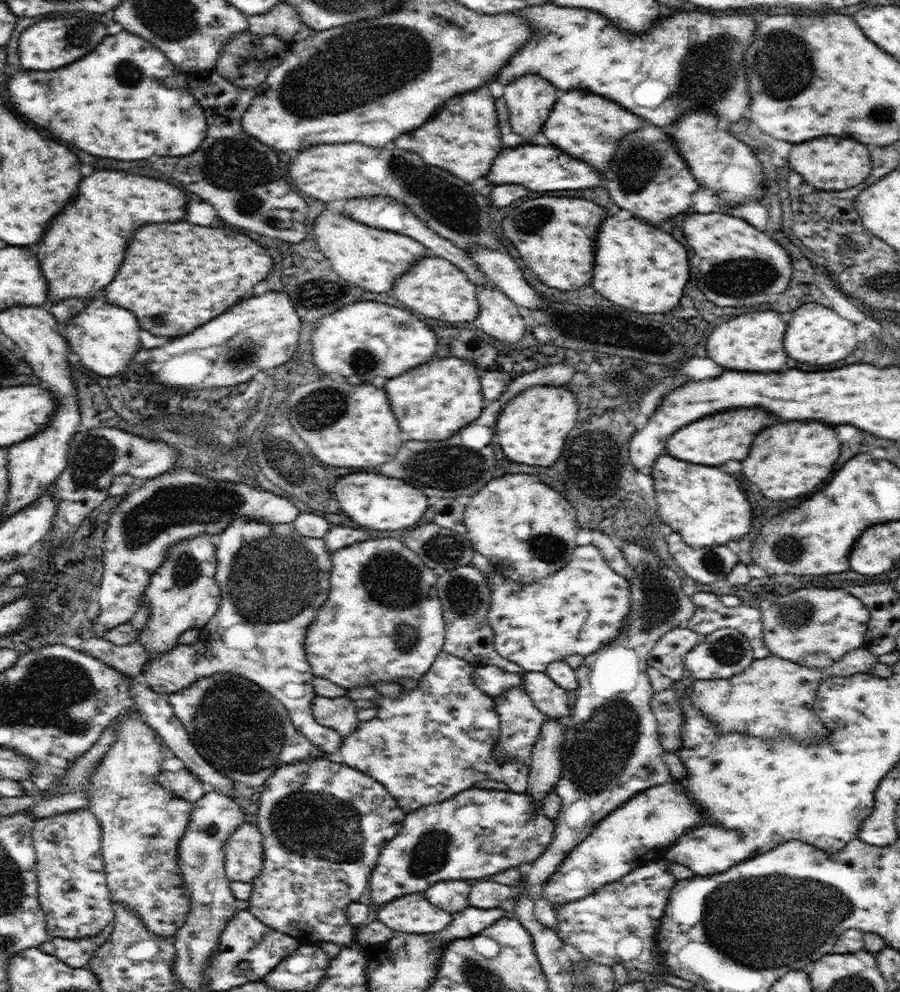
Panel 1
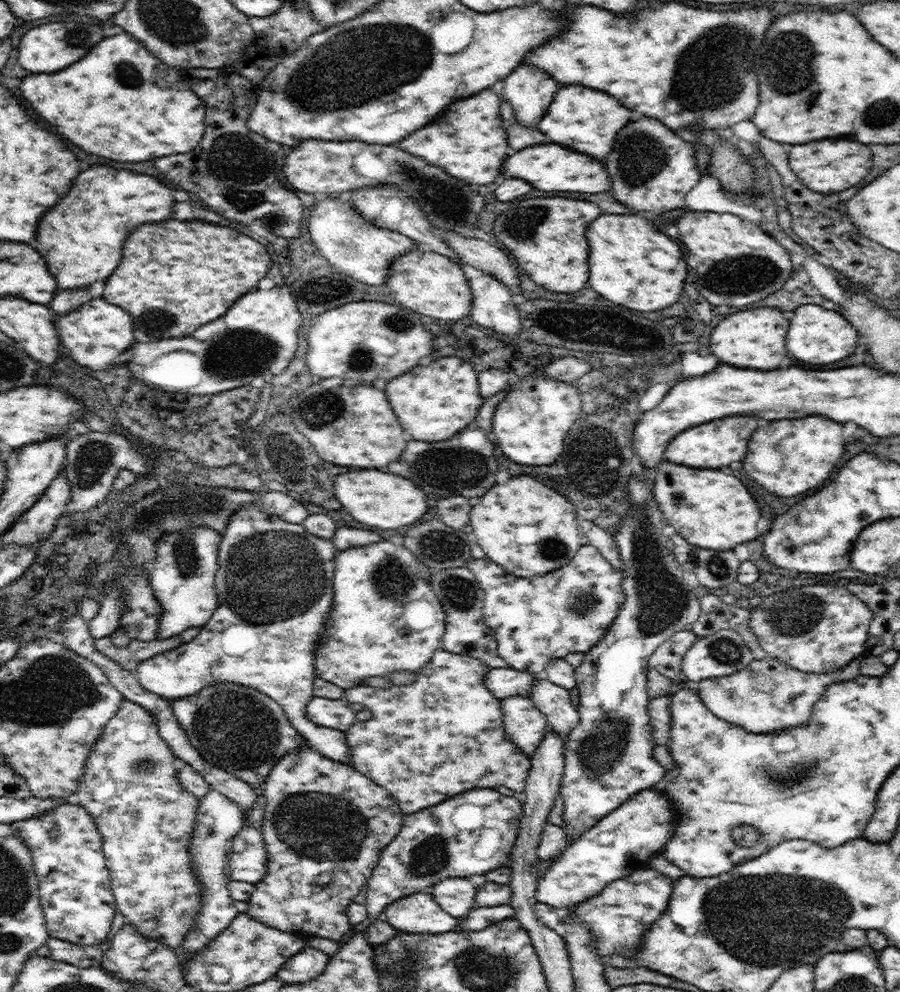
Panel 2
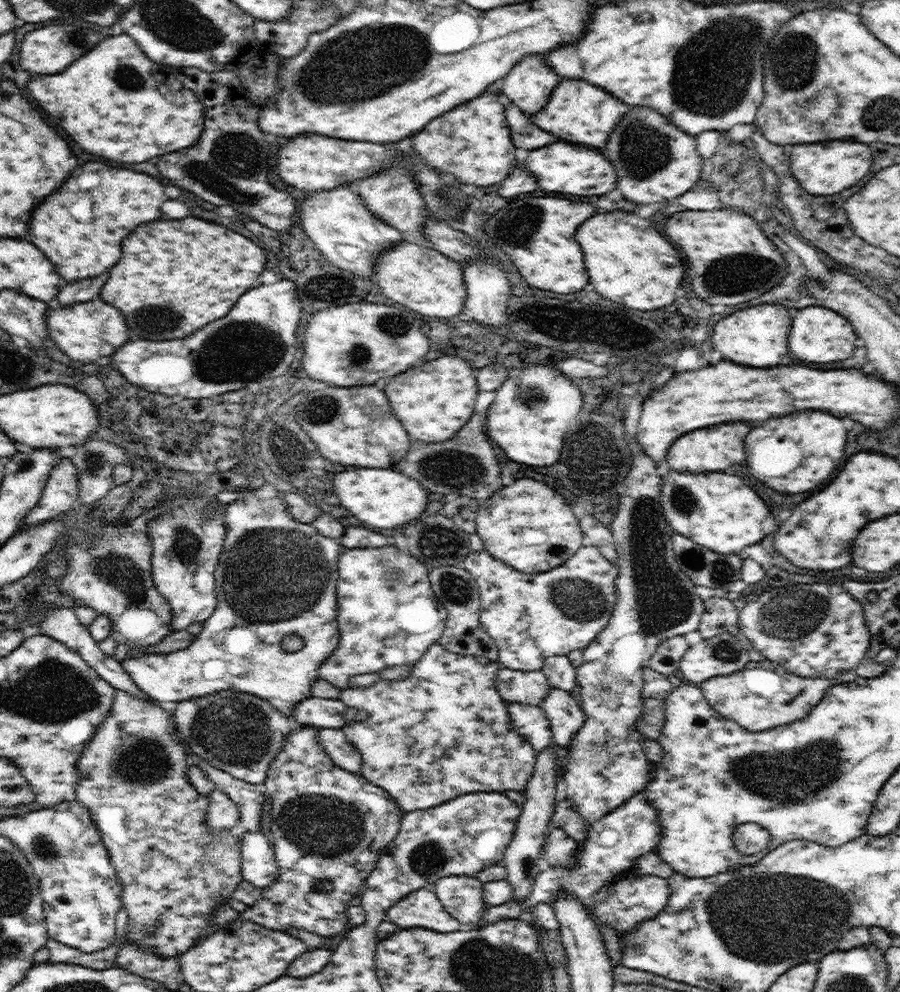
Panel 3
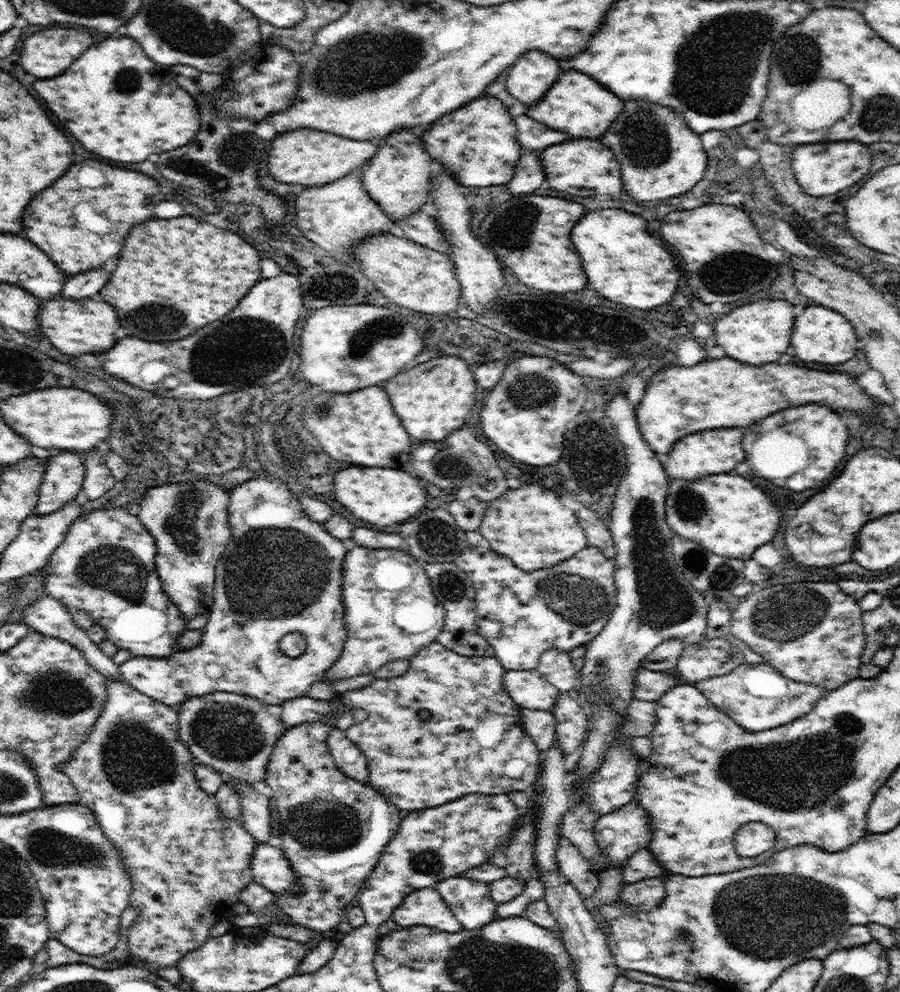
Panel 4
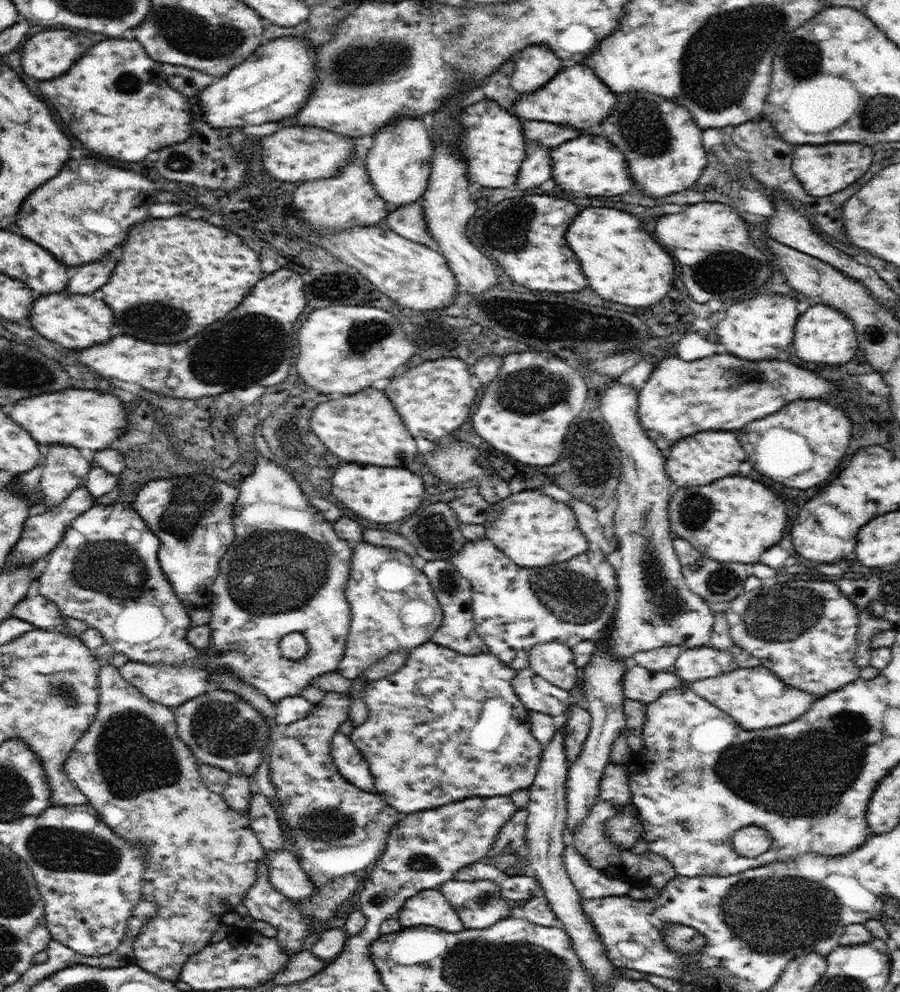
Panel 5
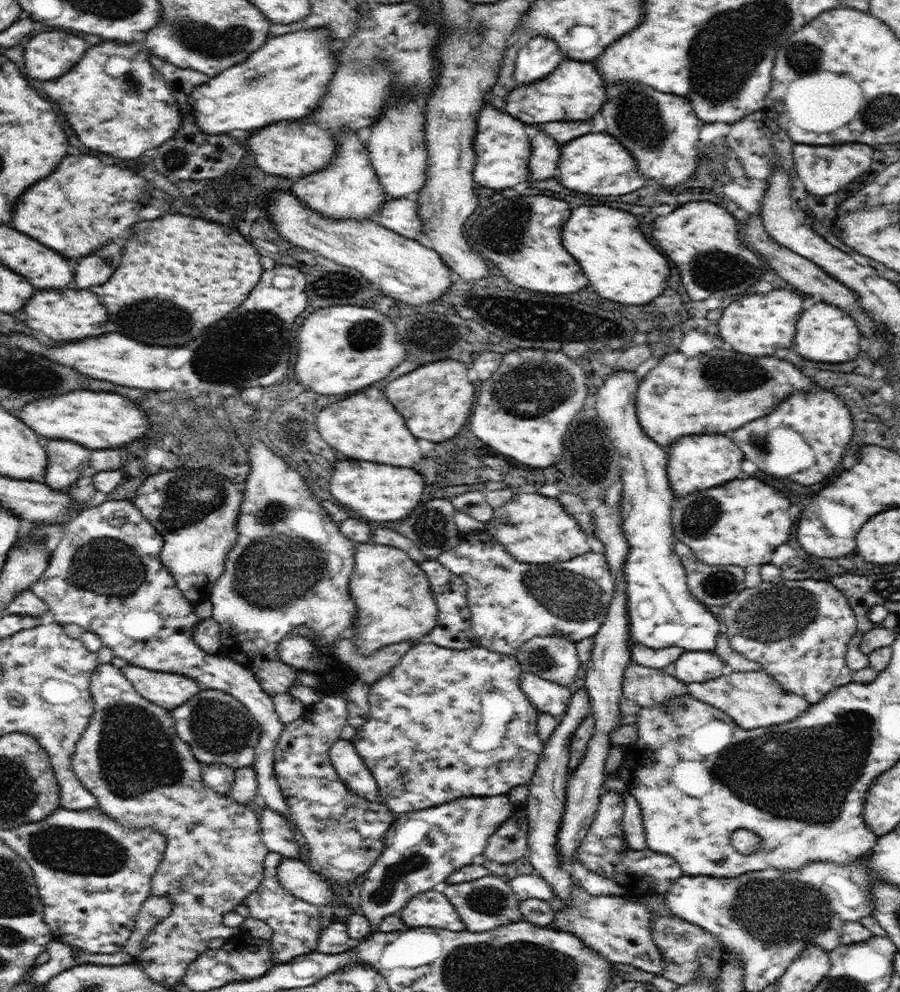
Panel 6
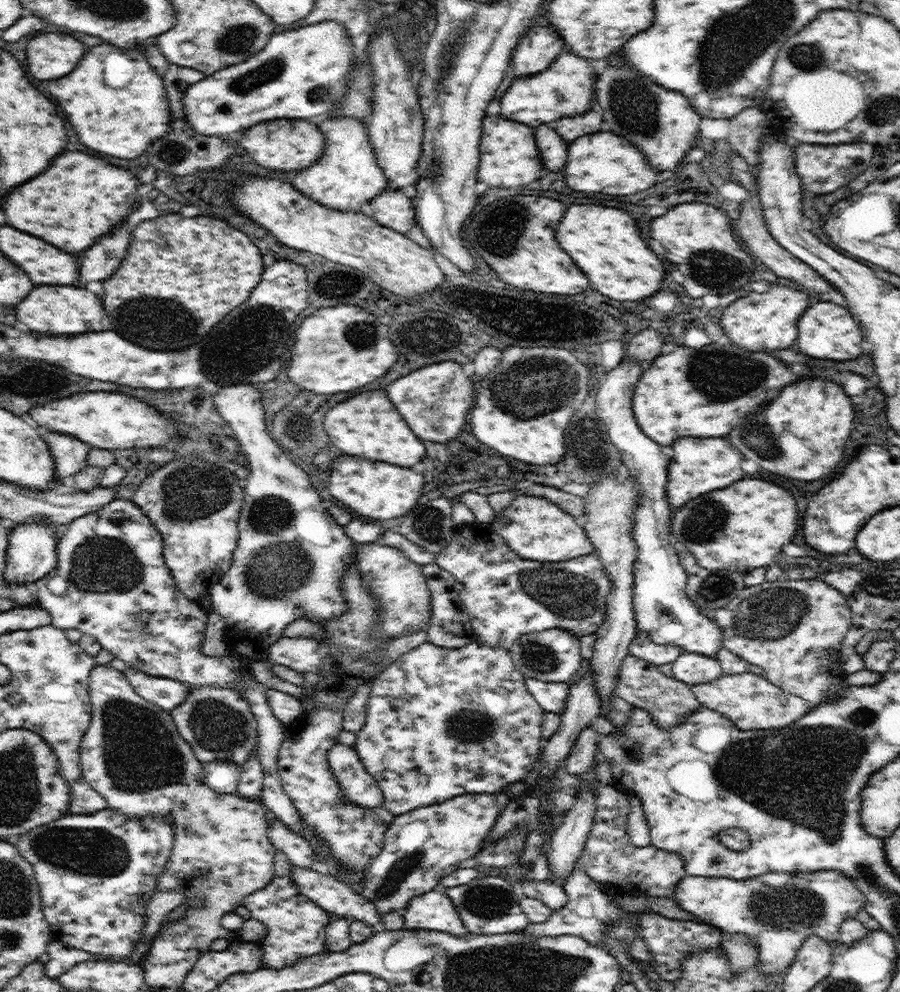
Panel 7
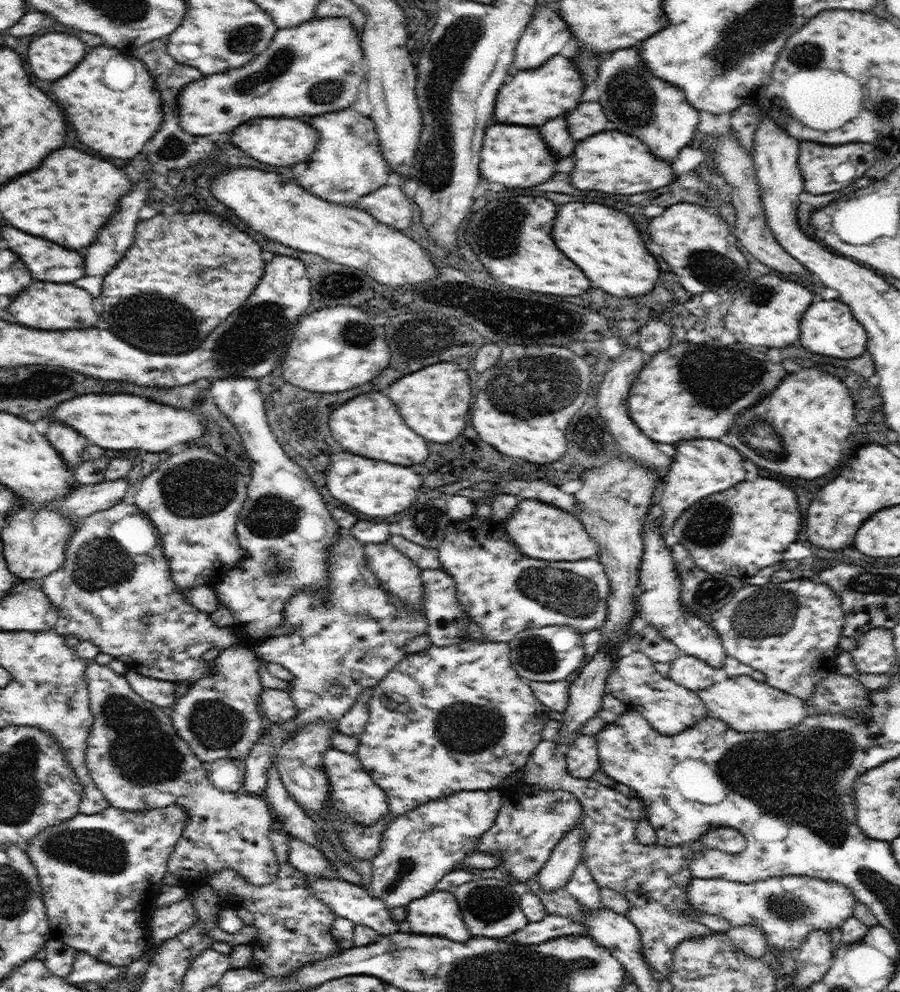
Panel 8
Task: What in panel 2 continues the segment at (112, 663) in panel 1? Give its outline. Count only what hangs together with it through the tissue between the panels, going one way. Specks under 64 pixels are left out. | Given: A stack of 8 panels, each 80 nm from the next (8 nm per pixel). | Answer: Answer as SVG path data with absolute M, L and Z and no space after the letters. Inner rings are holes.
M180 635L171 636L169 639L154 639L151 641L132 639L131 643L124 648L118 648L110 637L95 639L96 650L102 652L106 658L116 662L118 666L135 672L140 662L148 660L172 649L178 649L182 646L182 637Z

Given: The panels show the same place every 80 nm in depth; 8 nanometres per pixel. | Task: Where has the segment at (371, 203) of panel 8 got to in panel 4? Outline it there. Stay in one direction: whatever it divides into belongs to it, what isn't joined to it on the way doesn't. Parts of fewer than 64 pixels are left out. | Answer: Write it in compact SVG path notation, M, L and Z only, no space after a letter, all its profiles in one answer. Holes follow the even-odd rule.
M429 198L413 215L397 223L394 222L396 232L422 246L450 255L449 242L442 234L435 214L436 205L433 199Z

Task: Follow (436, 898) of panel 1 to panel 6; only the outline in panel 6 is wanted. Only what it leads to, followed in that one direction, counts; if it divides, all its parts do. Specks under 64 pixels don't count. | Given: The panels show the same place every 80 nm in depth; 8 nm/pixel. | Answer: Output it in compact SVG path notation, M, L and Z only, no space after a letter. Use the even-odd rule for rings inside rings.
M490 874L473 881L444 885L441 889L458 911L466 929L472 932L488 932L501 924L524 919L519 907L519 898L509 882L501 880L497 875Z

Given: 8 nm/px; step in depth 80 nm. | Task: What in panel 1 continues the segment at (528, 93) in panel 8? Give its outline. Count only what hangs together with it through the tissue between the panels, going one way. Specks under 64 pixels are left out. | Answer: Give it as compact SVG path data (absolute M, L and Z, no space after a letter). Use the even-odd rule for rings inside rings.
M568 90L562 96L558 96L554 110L550 112L546 126L542 126L542 134L544 138L554 144L556 148L564 150L566 154L578 158L578 160L586 160L590 166L594 166L596 170L604 172L614 150L618 148L620 138L626 132L634 132L638 130L640 118L634 116L632 112L624 110L620 104L602 98L598 94L592 92L584 92L584 90Z

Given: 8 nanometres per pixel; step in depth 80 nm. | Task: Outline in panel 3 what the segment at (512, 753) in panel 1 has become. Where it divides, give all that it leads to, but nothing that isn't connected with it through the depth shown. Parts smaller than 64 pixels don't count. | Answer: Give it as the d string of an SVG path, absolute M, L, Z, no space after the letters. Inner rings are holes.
M508 702L507 705L512 729L516 729L520 736L535 748L537 753L555 745L548 715L542 707L521 702Z

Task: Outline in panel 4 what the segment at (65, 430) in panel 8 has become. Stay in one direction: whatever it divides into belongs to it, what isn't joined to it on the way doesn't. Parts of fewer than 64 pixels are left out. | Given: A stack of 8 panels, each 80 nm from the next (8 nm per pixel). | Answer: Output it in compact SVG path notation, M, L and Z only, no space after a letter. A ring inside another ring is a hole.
M54 451L47 459L34 516L48 516L81 496L86 467L75 451Z

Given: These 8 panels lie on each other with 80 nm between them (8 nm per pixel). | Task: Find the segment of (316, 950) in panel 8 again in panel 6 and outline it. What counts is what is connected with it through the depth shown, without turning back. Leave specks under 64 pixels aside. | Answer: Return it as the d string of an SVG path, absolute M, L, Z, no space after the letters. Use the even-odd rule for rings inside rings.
M269 851L265 858L265 875L260 886L244 899L243 904L250 910L250 916L263 920L272 927L272 938L269 940L273 952L273 964L290 962L295 956L316 951L321 935L321 908L291 895L278 880L278 865L283 861L281 854Z

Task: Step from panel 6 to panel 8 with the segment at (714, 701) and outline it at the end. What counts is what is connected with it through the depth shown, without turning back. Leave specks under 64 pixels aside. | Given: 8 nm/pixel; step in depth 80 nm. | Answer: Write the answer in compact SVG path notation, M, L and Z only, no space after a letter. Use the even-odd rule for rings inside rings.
M745 674L728 677L697 693L709 710L709 716L718 717L738 732L786 730L800 724L809 714L805 701L801 698Z

